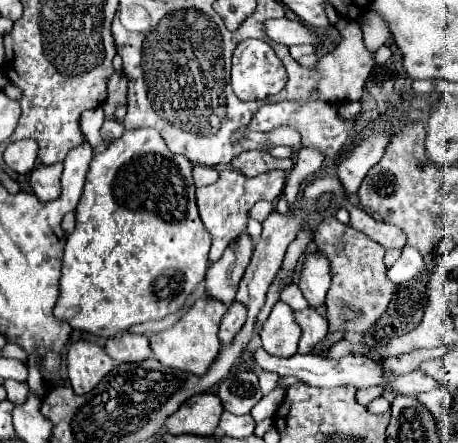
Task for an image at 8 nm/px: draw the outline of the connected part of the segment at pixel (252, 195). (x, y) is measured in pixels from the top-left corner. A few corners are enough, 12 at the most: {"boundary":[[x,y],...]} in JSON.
{"boundary":[[221,171],[197,189],[211,233],[209,261],[247,227],[249,209],[275,201],[285,171],[245,177]]}

